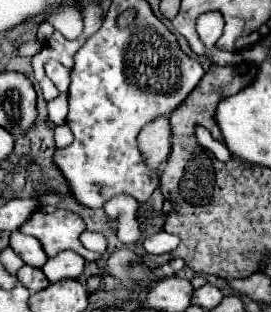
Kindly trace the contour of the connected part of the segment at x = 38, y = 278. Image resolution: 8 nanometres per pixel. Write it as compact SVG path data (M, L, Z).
M23 266L19 272L17 272L17 278L19 278L19 282L25 286L25 288L29 288L29 292L31 294L35 294L35 292L39 292L39 290L43 290L43 288L47 288L51 282L47 280L47 276L43 274L43 270L41 268L35 268L35 266Z

